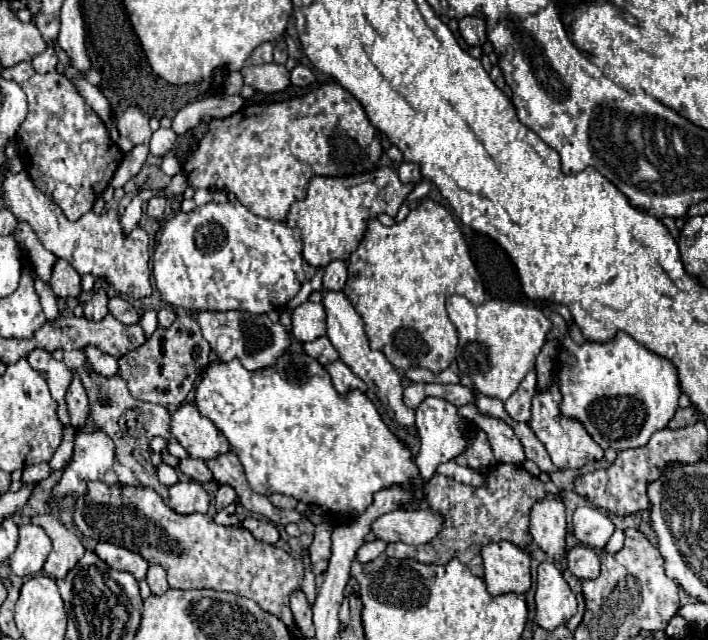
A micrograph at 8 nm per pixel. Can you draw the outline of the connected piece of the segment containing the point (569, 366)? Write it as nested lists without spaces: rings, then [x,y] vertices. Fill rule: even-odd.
[[[616,332],[616,336],[604,344],[584,342],[582,346],[576,344],[570,336],[564,336],[564,340],[560,342],[560,352],[556,356],[556,376],[562,394],[560,412],[566,418],[578,420],[602,450],[614,448],[616,452],[620,452],[644,446],[654,432],[666,428],[666,424],[678,410],[680,384],[676,368],[670,360],[664,360],[662,356],[656,356],[654,352],[646,350],[626,332]]]

